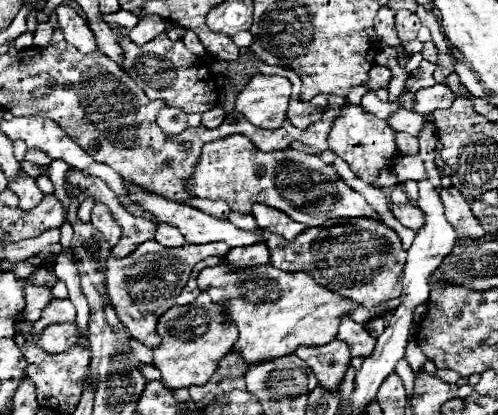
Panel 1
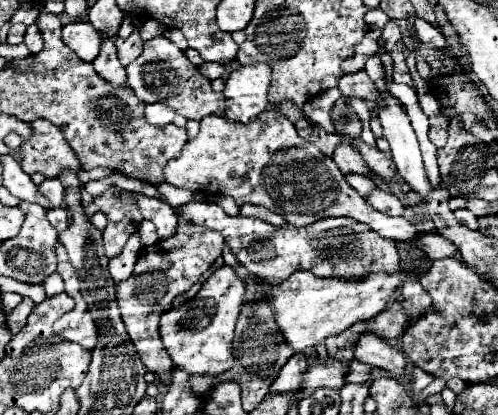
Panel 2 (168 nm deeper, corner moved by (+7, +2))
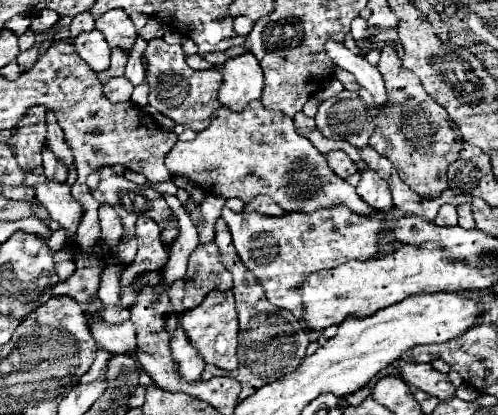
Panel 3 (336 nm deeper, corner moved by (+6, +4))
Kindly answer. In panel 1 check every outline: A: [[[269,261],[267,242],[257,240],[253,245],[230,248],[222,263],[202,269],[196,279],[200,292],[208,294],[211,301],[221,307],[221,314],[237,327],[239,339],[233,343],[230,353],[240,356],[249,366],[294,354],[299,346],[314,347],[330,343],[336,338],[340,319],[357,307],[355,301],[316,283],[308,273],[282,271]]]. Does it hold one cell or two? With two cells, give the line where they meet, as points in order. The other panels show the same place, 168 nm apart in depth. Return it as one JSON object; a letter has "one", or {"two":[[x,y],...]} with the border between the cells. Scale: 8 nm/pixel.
{"A":{"two":[[224,257],[232,267],[268,264]]}}

